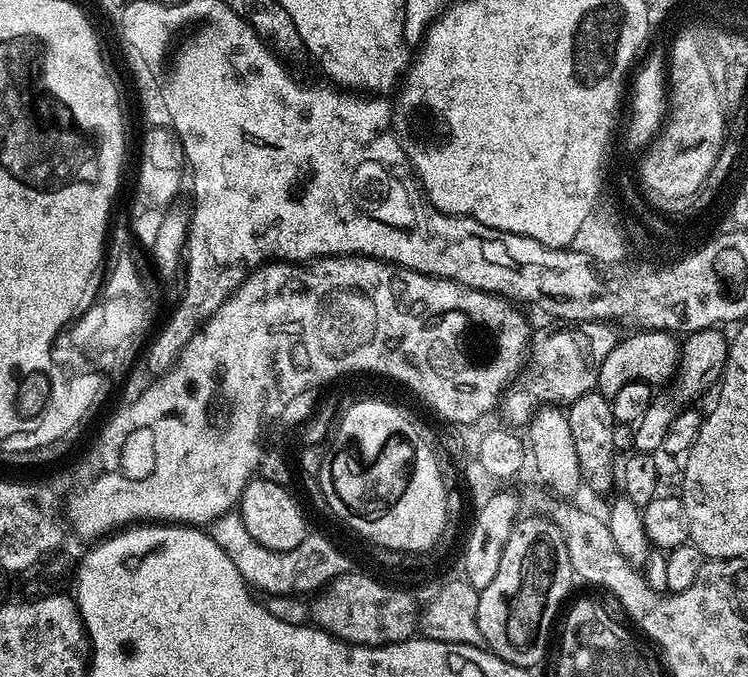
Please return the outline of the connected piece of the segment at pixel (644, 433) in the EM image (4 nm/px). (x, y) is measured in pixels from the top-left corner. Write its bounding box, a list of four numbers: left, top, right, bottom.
[631,327,729,453]

